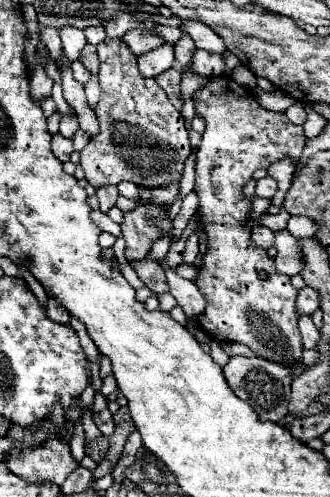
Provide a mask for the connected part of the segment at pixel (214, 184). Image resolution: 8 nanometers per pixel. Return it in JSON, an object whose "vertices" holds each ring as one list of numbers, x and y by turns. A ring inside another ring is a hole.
{"vertices":[[215,76,209,78,209,84,195,92,195,104,197,114,205,118,205,132,201,138,201,146,197,150,197,164,195,164,195,194,199,198,197,214,201,218,205,236,207,236,207,252,203,254,203,260,199,264,199,272,195,276,197,288,203,292,207,304,205,310,197,316,197,324,201,330,205,330,211,338,219,342,241,342,249,346,257,356,273,360,277,364,287,364,295,368,295,374,303,370,299,356,303,352,301,336,297,328,297,314,295,314,295,300,297,290,293,288,287,274,279,274,275,268,275,260,267,256,267,252,261,246,255,246,251,242,251,230,247,230,247,214,251,210,251,202,243,196,245,184,253,178,253,172,257,168,269,168,271,164,289,158,293,164,299,164,305,148,305,134,303,126,291,124,285,114,275,114,265,108,261,108,255,100,255,96,243,88,241,84,229,80,231,76],[265,270,269,278,263,282,259,280,257,272]]}

